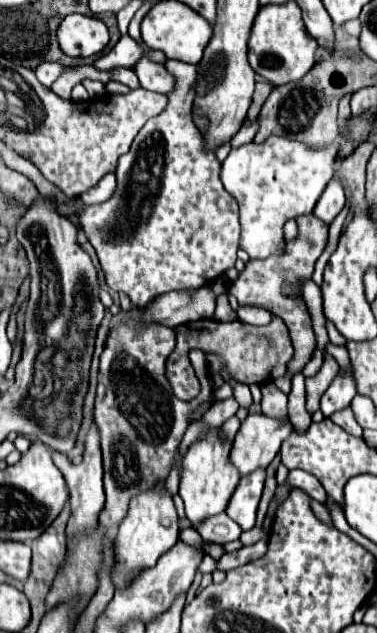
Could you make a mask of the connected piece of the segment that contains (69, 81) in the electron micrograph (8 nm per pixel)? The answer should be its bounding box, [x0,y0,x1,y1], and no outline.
[51,66,109,100]

